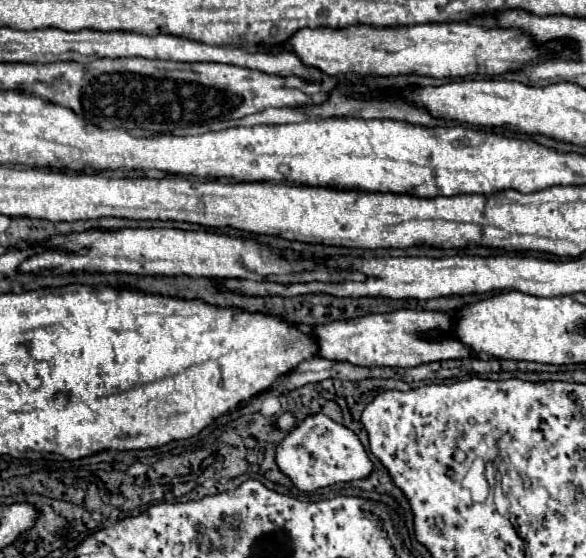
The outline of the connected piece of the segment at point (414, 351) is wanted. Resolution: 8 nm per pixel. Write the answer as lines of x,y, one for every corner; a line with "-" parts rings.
396,310
388,314
368,314
362,318
352,318
352,320
338,320
338,322
328,322
328,324
318,324
310,332
316,338
318,344
318,358
326,358
332,362
350,362
354,366
392,366
392,368
412,368
428,362
442,362
450,358
468,358
470,348
464,346
458,340
444,338
440,342
426,342
420,338
420,332
428,332
434,328
450,330
452,328
452,316
444,312
418,312
418,310

